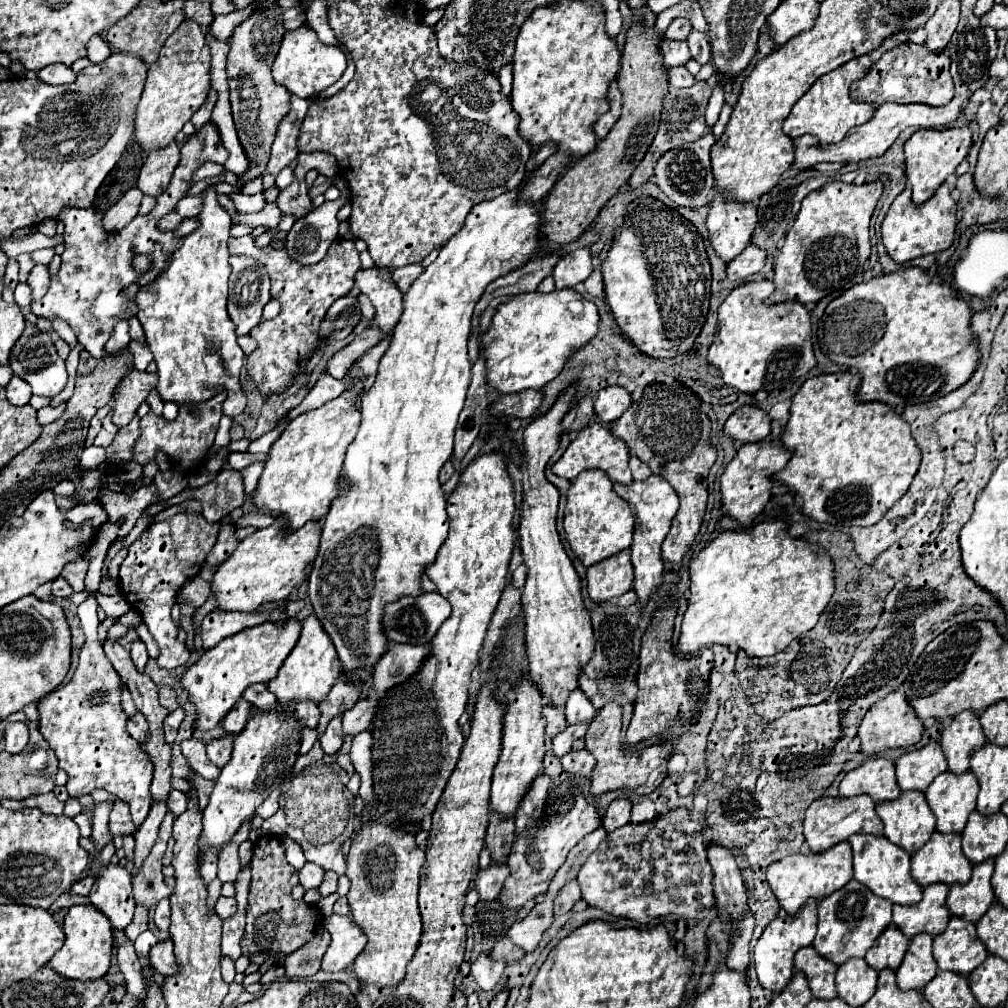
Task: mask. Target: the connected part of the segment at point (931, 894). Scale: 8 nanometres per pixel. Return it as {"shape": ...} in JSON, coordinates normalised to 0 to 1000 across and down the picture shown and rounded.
{"shape":[[[926,876],[918,880],[916,892],[910,898],[886,898],[886,916],[890,916],[890,920],[900,930],[906,930],[910,926],[936,926],[938,918],[943,912],[938,896],[939,886],[941,880],[938,880],[938,876]]]}

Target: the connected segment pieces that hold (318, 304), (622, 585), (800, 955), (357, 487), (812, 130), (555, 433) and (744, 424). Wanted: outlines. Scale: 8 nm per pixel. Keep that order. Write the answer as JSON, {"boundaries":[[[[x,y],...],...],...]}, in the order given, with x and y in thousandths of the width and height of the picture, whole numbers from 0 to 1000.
{"boundaries":[[[[251,235],[227,237],[229,253],[245,253],[255,257],[269,275],[269,295],[279,301],[279,309],[273,316],[259,318],[247,332],[255,338],[255,346],[245,354],[245,368],[261,388],[261,392],[279,390],[291,380],[291,372],[299,368],[299,356],[303,356],[314,342],[316,320],[322,314],[328,301],[340,293],[344,293],[350,285],[350,277],[358,267],[356,251],[350,241],[334,235],[320,259],[314,263],[297,263],[285,255],[285,249],[273,249],[269,245],[255,247],[251,243]]],[[[620,545],[608,555],[600,555],[582,564],[582,584],[588,596],[606,596],[622,588],[628,580],[628,563],[624,557],[626,547]]],[[[805,938],[791,943],[789,961],[797,963],[801,967],[807,989],[811,989],[811,991],[830,989],[830,981],[828,981],[830,957],[826,957],[822,951],[814,949]]],[[[513,188],[505,189],[505,191],[499,191],[497,195],[491,195],[487,199],[479,199],[479,201],[471,203],[469,209],[463,213],[463,219],[461,219],[459,227],[453,233],[449,233],[449,237],[445,237],[445,241],[436,249],[436,255],[412,277],[412,281],[400,293],[400,313],[398,313],[394,324],[390,326],[386,346],[378,354],[372,380],[360,392],[356,430],[350,436],[350,439],[344,443],[342,459],[340,459],[340,465],[338,465],[338,475],[334,477],[336,491],[328,499],[328,505],[326,505],[326,509],[322,513],[322,523],[320,523],[320,529],[318,529],[316,549],[314,549],[314,555],[313,555],[313,563],[307,568],[307,594],[309,594],[309,600],[313,604],[313,610],[318,616],[324,630],[328,630],[328,636],[330,636],[330,640],[332,640],[332,644],[336,648],[336,654],[340,658],[340,664],[342,664],[344,670],[350,670],[350,676],[368,676],[370,658],[384,646],[384,632],[378,626],[380,602],[386,596],[392,596],[392,594],[396,594],[400,590],[410,590],[412,592],[412,590],[418,588],[416,572],[418,572],[420,564],[432,557],[434,547],[436,547],[436,543],[439,541],[439,537],[443,533],[443,527],[445,527],[445,513],[441,509],[441,497],[443,495],[441,495],[439,483],[436,479],[436,465],[449,451],[449,432],[451,432],[451,424],[453,424],[453,414],[455,414],[455,410],[459,406],[461,390],[463,390],[463,384],[467,380],[467,360],[463,356],[463,336],[465,336],[469,307],[471,307],[471,301],[475,299],[477,291],[481,289],[481,285],[489,277],[493,277],[493,275],[521,263],[525,259],[525,253],[529,253],[533,249],[533,245],[535,245],[535,213],[533,213],[535,207],[533,207],[533,203],[511,203],[509,201],[511,195],[513,195]]],[[[856,55],[856,57],[848,57],[848,59],[840,61],[838,64],[826,68],[824,72],[818,72],[816,76],[813,76],[805,84],[805,88],[787,104],[783,116],[777,120],[777,132],[783,134],[785,138],[791,138],[795,134],[807,134],[813,138],[814,144],[824,144],[824,142],[834,140],[844,126],[860,122],[866,116],[868,106],[860,104],[860,102],[848,102],[842,96],[842,86],[846,80],[858,76],[860,70],[864,68],[864,64],[866,63],[864,63],[862,55]]],[[[564,384],[555,392],[549,406],[531,416],[521,426],[521,451],[517,459],[519,467],[519,509],[515,519],[517,551],[525,563],[519,582],[519,606],[521,606],[521,632],[523,632],[523,656],[525,674],[535,682],[541,697],[555,703],[566,686],[574,682],[574,670],[588,652],[590,632],[584,614],[584,606],[576,594],[576,576],[561,549],[557,533],[551,525],[555,487],[541,473],[541,461],[555,443],[555,420],[564,408],[564,400],[570,386]]],[[[739,402],[721,416],[717,430],[735,439],[753,439],[765,430],[765,416],[753,404]]]]}

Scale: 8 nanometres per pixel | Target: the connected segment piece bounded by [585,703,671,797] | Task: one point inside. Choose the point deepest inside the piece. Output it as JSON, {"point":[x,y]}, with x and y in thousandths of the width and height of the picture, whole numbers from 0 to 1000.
{"point":[636,766]}

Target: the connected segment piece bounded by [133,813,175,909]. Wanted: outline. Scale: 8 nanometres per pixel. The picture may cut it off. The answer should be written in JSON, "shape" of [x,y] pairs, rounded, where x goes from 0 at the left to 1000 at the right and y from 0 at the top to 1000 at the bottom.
{"shape":[[[170,807],[164,809],[160,820],[158,820],[158,830],[152,842],[148,844],[146,852],[142,854],[138,866],[132,872],[132,889],[134,895],[146,902],[154,899],[160,892],[168,890],[171,885],[168,880],[162,876],[162,866],[160,866],[160,854],[158,848],[162,850],[166,842],[166,834],[170,830],[170,820],[172,820],[174,811]]]}

